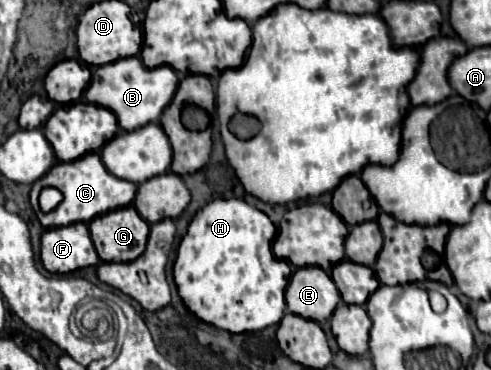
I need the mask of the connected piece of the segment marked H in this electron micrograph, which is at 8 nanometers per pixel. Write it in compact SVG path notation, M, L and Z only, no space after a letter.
M238 198L212 200L198 210L174 262L174 282L188 310L234 334L278 324L286 310L284 290L292 268L272 252L276 234L278 228L264 212Z

